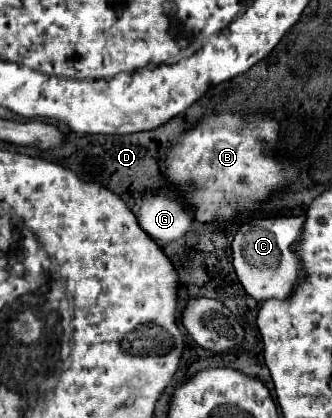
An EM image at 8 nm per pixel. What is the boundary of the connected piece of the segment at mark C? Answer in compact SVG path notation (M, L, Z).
M263 218L249 220L239 226L233 238L233 266L245 292L257 302L263 300L287 300L295 292L295 284L303 278L303 264L295 252L295 244L301 240L305 218Z

